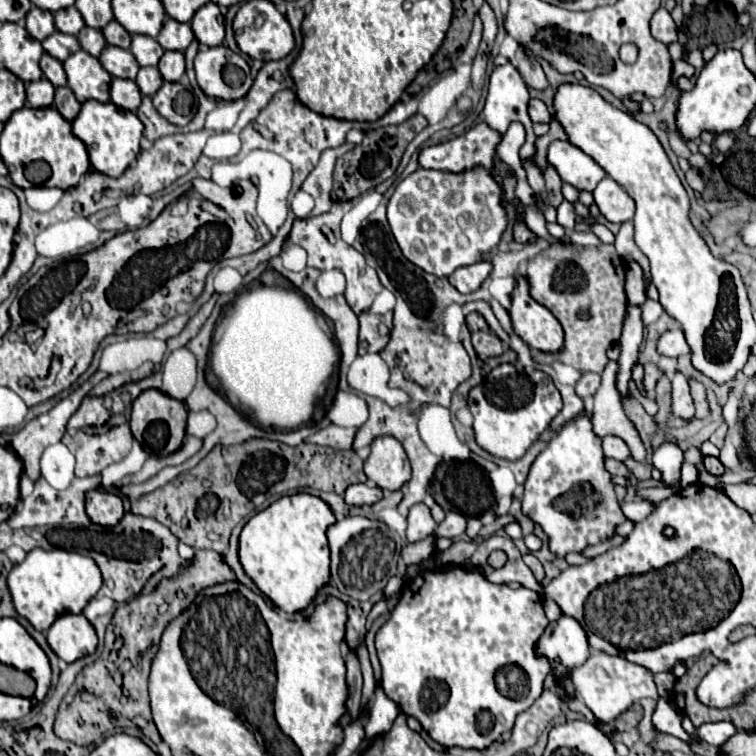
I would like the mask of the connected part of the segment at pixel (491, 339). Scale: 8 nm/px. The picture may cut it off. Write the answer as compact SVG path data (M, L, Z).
M477 331L472 333L471 341L478 357L483 361L502 353L502 341L490 331Z

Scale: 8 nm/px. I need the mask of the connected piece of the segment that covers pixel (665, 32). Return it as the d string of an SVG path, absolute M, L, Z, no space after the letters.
M660 7L660 9L654 13L654 17L652 17L652 21L650 21L650 29L652 29L654 39L662 41L664 45L668 45L668 43L672 43L672 41L678 39L676 23L672 21L670 13L668 13L664 7Z

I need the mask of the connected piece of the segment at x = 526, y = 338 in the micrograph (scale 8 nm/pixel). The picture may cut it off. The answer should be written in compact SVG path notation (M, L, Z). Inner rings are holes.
M524 275L516 277L512 307L508 309L508 315L514 333L532 349L546 353L556 353L562 349L564 331L560 321L544 305L532 301L532 295L528 293L528 279Z

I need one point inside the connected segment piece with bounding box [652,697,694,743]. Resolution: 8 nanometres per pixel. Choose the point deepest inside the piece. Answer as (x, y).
(666, 718)

